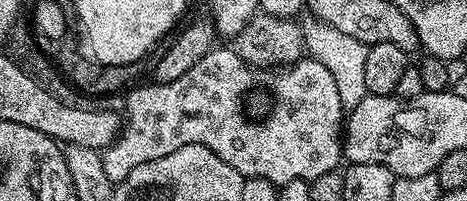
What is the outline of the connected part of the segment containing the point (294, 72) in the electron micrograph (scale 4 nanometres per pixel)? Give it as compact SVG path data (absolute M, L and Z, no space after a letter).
M219 47L210 49L202 59L195 61L195 65L191 65L191 69L187 69L187 73L183 73L183 77L179 77L170 83L149 81L146 87L135 88L130 93L129 99L127 95L123 103L121 133L117 136L114 143L100 152L103 168L112 184L118 185L122 183L125 178L131 175L131 171L138 168L139 165L146 165L149 161L156 161L161 157L166 157L169 153L189 145L206 146L211 152L221 157L227 165L231 165L231 168L237 170L241 176L250 179L266 179L274 185L280 185L292 179L312 181L323 177L323 173L338 170L339 164L337 162L342 162L343 159L343 108L339 101L338 86L335 85L335 79L331 77L331 73L327 73L327 69L323 69L323 65L319 65L319 61L315 61L312 57L302 57L297 62L289 66L282 66L280 69L253 67L247 61L241 60L236 50L229 48L228 51L225 47Z

